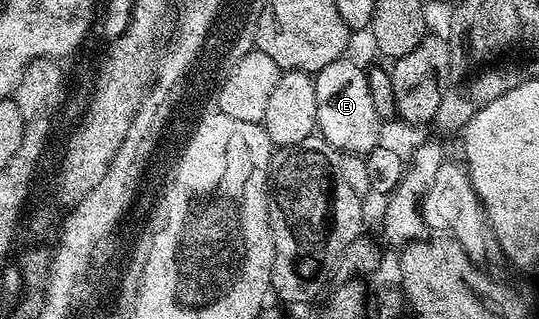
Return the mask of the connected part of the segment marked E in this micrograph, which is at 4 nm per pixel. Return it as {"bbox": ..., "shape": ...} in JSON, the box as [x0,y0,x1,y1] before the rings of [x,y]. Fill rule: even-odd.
{"bbox":[314,55,382,155],"shape":[[[343,55],[314,73],[318,99],[316,127],[319,136],[324,136],[325,143],[341,149],[341,154],[366,155],[381,144],[382,119],[378,111],[374,111],[374,98],[370,95],[370,83],[365,66],[355,65],[348,59]]]}

